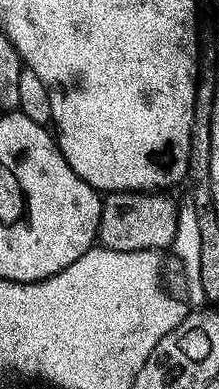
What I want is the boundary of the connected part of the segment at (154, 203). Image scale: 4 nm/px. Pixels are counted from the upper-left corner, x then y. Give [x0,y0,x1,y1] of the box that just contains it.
[102,189,181,255]

